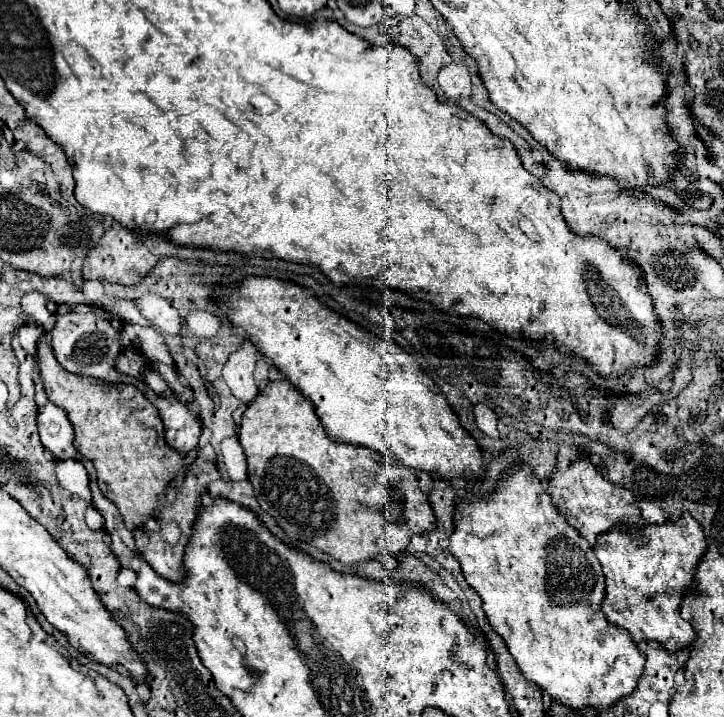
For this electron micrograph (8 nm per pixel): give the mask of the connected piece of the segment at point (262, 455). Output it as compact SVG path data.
M288 380L270 382L264 390L260 390L242 416L238 440L246 452L248 478L262 510L268 512L290 538L312 544L346 566L368 562L378 554L400 556L406 552L414 534L424 534L436 528L432 506L428 496L420 492L414 470L400 466L386 468L380 464L378 450L330 440L314 412L314 404Z

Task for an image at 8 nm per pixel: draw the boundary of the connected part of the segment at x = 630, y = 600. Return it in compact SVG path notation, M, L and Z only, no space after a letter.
M682 514L676 524L668 520L662 526L648 524L644 528L614 528L608 534L602 534L598 538L596 558L600 560L606 578L606 596L602 602L602 612L606 614L606 620L618 628L628 630L634 642L654 640L672 654L692 646L696 634L692 626L682 620L680 606L684 594L694 586L694 570L704 552L706 552L706 540L702 526L690 514Z

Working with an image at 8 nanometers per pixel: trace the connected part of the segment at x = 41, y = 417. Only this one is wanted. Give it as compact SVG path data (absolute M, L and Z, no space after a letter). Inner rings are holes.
M46 404L38 414L38 432L46 450L52 452L56 460L78 458L78 450L74 448L74 428L70 420L66 420L66 412L54 404Z

